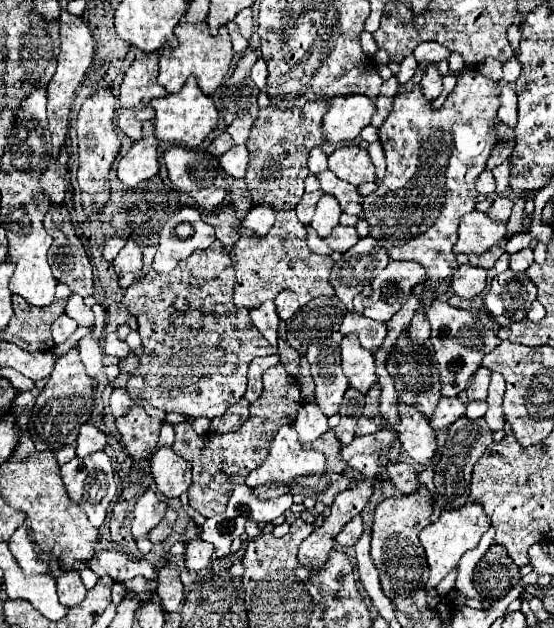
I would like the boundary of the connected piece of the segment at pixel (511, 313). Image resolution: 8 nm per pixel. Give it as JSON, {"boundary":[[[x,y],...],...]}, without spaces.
{"boundary":[[[509,269],[489,283],[483,303],[487,315],[503,327],[511,321],[523,321],[535,299],[535,283],[527,275],[515,275],[515,271]]]}

